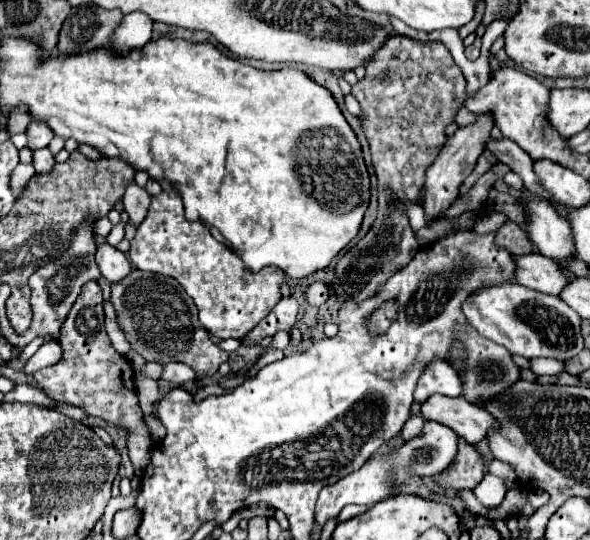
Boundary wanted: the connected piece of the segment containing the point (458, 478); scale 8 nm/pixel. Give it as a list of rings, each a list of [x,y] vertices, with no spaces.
[[[460,440],[458,458],[456,458],[454,466],[450,466],[450,470],[444,470],[442,474],[434,476],[434,480],[444,488],[454,488],[454,490],[468,488],[468,490],[472,490],[482,480],[482,476],[484,476],[482,456],[478,454],[476,448],[472,448],[470,444]]]

